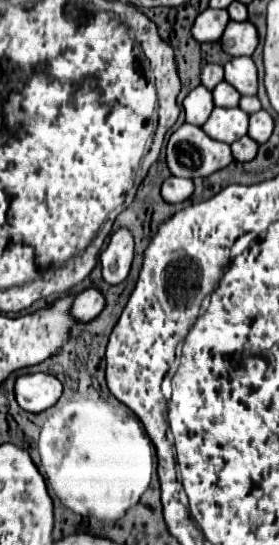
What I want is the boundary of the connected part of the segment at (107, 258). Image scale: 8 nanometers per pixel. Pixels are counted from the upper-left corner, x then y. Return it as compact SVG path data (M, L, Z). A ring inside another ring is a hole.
M121 227L111 235L107 249L101 253L103 279L109 285L121 283L129 275L131 261L133 261L133 235L129 229Z

